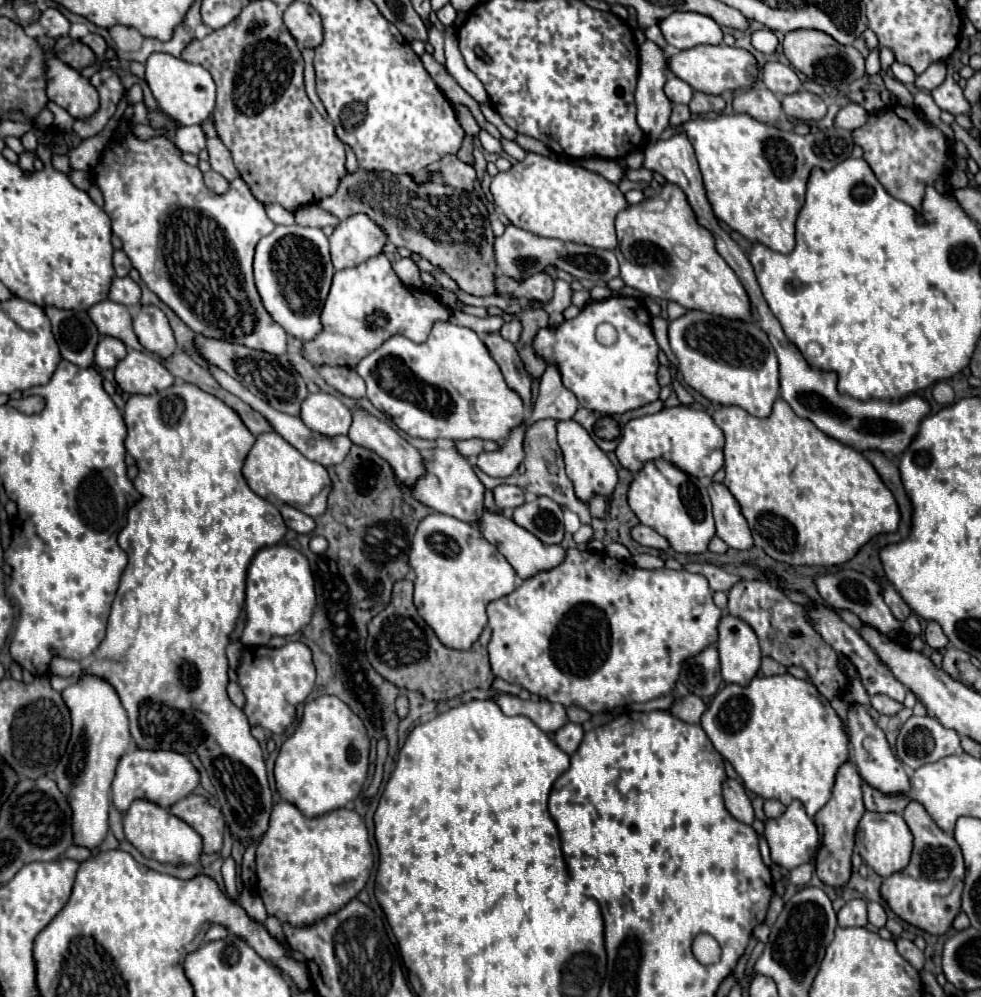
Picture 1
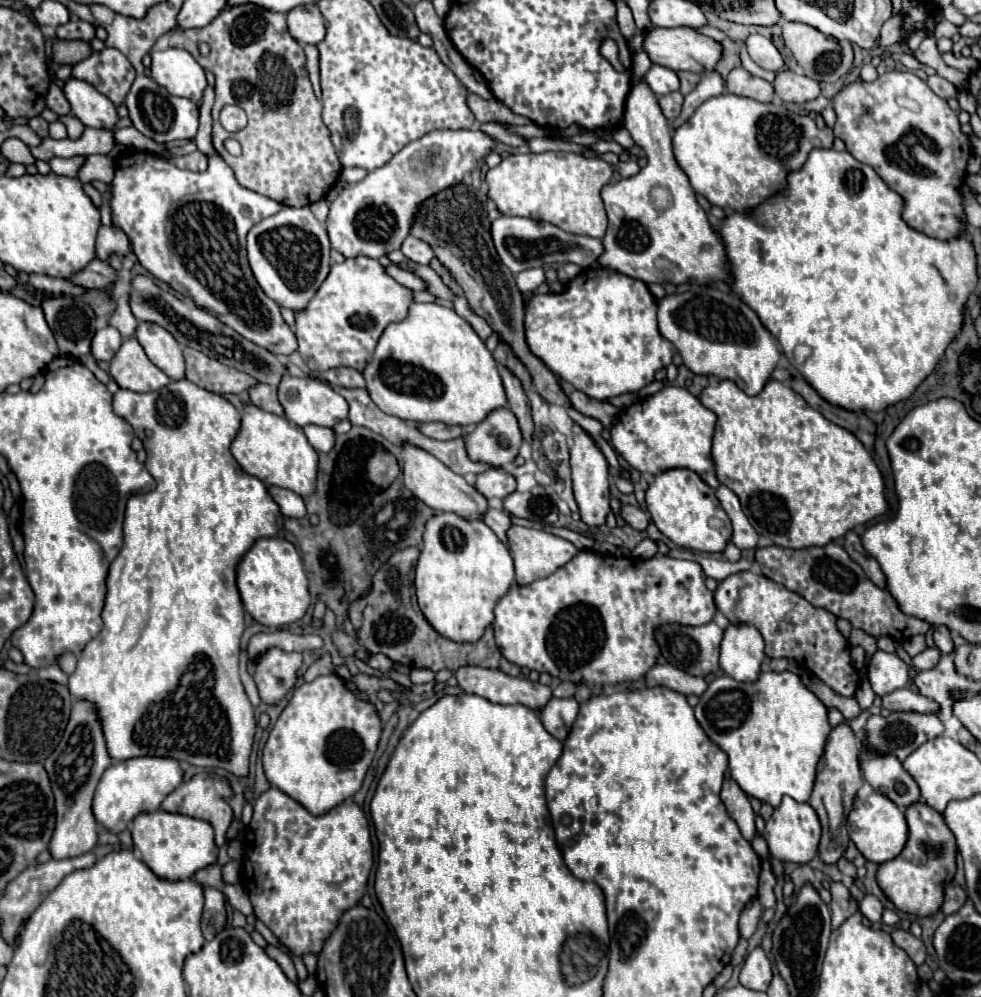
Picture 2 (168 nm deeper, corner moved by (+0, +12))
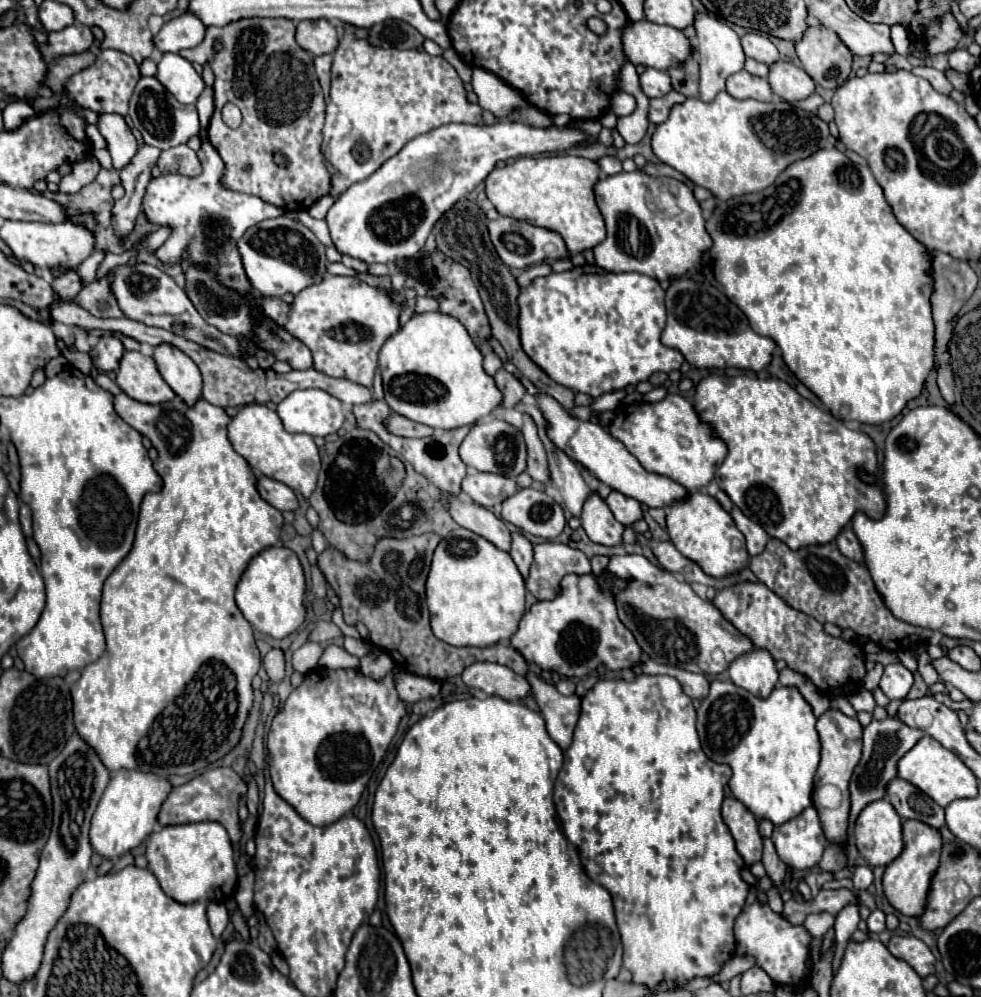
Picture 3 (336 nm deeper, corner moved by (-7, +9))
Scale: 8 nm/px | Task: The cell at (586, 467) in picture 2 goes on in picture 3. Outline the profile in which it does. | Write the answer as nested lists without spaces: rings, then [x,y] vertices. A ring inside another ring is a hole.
[[[592,494],[592,498],[588,498],[588,502],[584,504],[580,522],[592,542],[604,544],[604,546],[622,544],[624,524],[620,524],[620,522],[616,522],[616,518],[612,518],[612,512],[608,510],[608,506],[604,506],[604,500],[600,496]]]

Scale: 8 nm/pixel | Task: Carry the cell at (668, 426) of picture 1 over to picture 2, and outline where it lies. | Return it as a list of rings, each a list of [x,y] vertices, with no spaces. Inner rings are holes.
[[[663,387],[655,395],[623,409],[611,431],[611,445],[639,473],[657,475],[669,467],[687,467],[699,475],[713,467],[711,439],[717,415],[681,387]]]

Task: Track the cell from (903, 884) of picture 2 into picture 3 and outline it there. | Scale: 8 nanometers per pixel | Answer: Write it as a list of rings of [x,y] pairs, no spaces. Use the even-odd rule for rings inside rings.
[[[904,820],[902,834],[904,834],[904,850],[884,870],[884,878],[882,878],[884,894],[898,912],[906,916],[920,916],[926,906],[930,878],[936,872],[936,866],[940,862],[942,836],[938,830],[932,830],[930,826],[924,826],[922,822],[916,822],[916,820]]]

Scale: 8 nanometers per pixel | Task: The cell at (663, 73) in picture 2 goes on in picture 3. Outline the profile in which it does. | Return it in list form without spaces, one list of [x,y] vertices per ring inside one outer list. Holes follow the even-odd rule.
[[[646,68],[646,72],[640,76],[640,88],[648,98],[658,98],[668,94],[672,90],[672,84],[668,82],[668,74],[662,70]]]

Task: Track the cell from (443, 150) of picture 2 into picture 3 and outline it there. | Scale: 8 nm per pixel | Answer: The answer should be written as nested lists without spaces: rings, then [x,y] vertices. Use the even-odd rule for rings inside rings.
[[[498,122],[490,126],[482,124],[444,124],[432,132],[420,134],[410,140],[396,156],[386,160],[370,178],[364,182],[352,184],[328,210],[326,224],[330,230],[330,238],[340,254],[348,254],[362,262],[380,262],[390,264],[396,258],[416,258],[418,250],[424,246],[428,234],[432,232],[438,218],[450,210],[460,198],[468,196],[496,166],[500,160],[520,158],[520,156],[536,156],[546,152],[562,152],[584,142],[596,142],[596,138],[586,136],[582,130],[572,126],[548,126],[536,128],[526,122]]]

